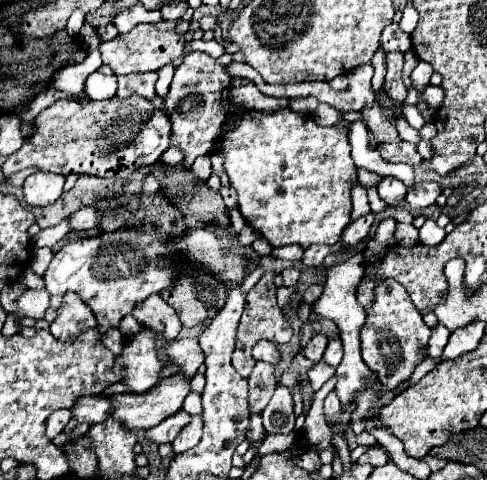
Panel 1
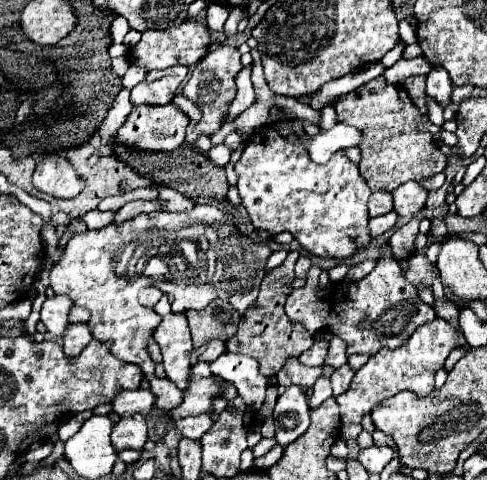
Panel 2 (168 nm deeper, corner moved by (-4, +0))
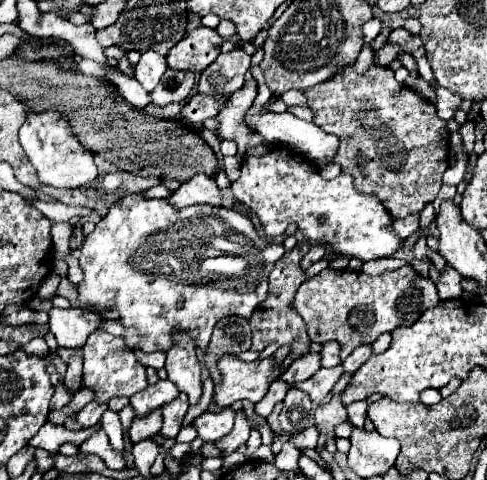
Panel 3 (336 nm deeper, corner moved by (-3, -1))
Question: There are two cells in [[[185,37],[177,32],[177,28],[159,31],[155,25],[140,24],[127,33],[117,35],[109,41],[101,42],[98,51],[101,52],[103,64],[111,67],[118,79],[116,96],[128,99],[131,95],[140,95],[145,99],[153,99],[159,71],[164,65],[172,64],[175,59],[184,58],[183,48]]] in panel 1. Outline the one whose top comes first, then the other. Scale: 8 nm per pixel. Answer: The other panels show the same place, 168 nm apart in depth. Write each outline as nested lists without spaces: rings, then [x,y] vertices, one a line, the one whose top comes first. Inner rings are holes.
[[[140,24],[127,33],[117,35],[109,41],[101,42],[103,64],[111,67],[116,76],[156,72],[164,65],[172,64],[175,59],[184,58],[185,37],[177,28],[159,31],[155,25]]]
[[[157,72],[119,75],[116,96],[119,99],[128,99],[131,95],[140,95],[148,100],[153,99],[157,95],[157,78]]]

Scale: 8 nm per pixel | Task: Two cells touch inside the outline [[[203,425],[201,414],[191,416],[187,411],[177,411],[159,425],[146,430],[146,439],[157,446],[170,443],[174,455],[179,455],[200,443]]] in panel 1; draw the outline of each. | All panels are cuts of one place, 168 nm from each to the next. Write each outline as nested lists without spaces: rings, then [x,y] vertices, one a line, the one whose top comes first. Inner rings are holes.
[[[177,411],[175,415],[167,417],[159,425],[146,430],[146,439],[157,446],[173,443],[175,438],[181,433],[182,428],[189,425],[190,420],[192,420],[192,416],[187,411]]]
[[[192,415],[189,425],[182,428],[181,433],[175,438],[173,443],[174,455],[185,453],[185,451],[197,446],[202,439],[202,428],[203,428],[202,415]]]

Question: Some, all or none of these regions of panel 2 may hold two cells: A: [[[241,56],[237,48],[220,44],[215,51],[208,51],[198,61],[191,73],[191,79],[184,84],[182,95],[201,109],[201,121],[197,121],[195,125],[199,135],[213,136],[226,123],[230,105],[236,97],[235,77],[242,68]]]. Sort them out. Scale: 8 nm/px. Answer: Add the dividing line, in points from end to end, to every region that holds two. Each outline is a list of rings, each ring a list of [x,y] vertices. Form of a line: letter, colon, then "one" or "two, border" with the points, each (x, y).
A: one

